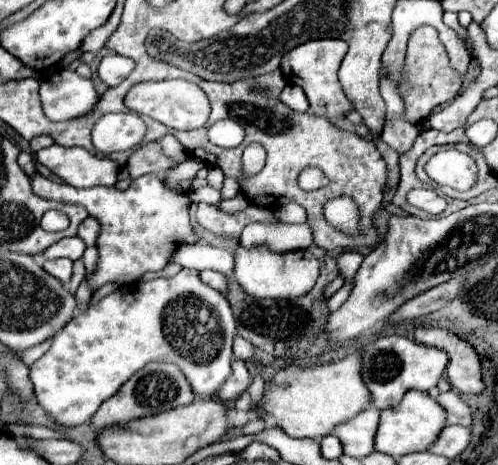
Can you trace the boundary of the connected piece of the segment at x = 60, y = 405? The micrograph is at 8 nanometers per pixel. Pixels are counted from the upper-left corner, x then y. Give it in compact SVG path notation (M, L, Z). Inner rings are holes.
M182 269L170 279L122 285L76 315L56 333L50 351L30 367L30 379L38 403L60 425L76 427L90 423L100 405L152 361L178 365L196 397L214 397L232 373L234 337L236 319L226 297L204 285L196 271ZM168 333L200 333L200 337L168 337Z

